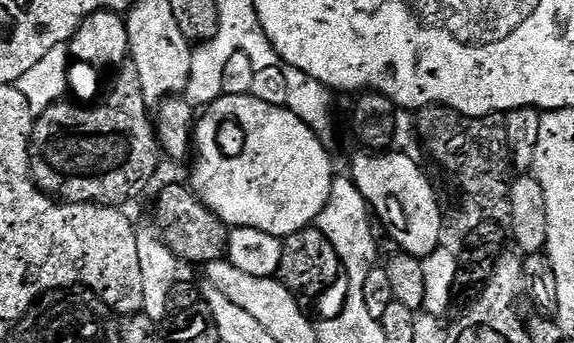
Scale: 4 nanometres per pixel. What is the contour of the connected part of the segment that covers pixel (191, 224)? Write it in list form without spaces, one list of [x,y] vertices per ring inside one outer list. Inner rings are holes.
[[[188,184],[163,186],[153,205],[153,213],[157,216],[155,228],[161,242],[176,255],[178,262],[204,267],[226,256],[230,226],[215,216]]]

